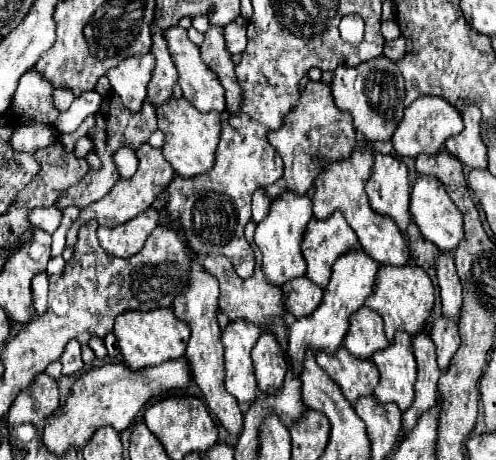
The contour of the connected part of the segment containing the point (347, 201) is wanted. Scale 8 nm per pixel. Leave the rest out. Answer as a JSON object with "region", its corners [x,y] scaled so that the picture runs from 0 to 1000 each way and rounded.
{"region":[[[716,322],[704,348],[659,357],[631,400],[635,409],[631,413],[631,465],[643,478],[659,478],[659,470],[667,470],[671,461],[688,461],[696,478],[704,483],[704,491],[716,500],[728,526],[728,539],[752,565],[760,565],[772,578],[817,578],[829,570],[829,539],[825,539],[821,509],[808,504],[804,491],[788,474],[752,461],[744,448],[744,435],[736,422],[736,391],[748,378],[748,361],[752,361],[748,322],[736,322],[736,326]]]}

